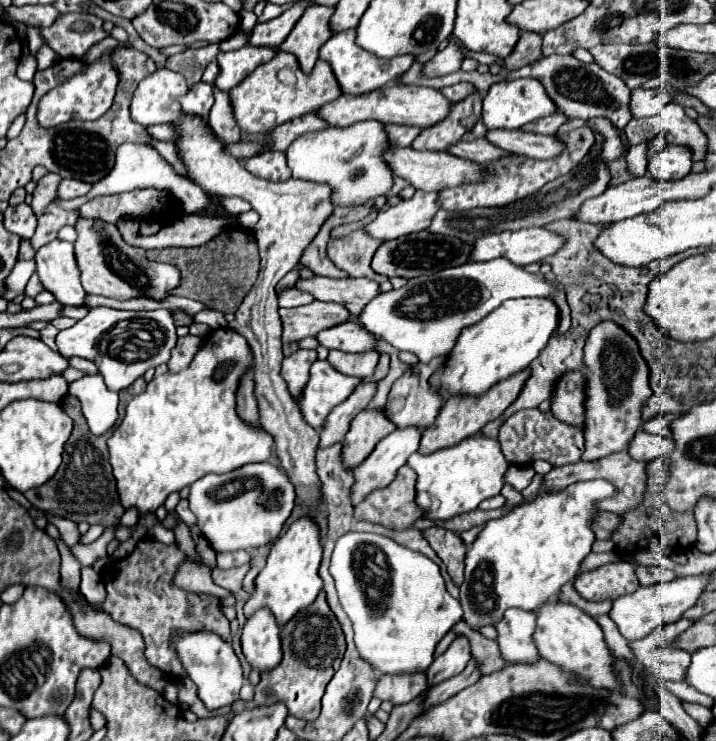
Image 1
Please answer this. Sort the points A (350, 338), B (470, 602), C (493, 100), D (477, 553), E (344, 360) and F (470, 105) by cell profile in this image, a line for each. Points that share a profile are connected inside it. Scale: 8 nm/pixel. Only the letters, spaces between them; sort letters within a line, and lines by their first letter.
A
B D
C
E
F

